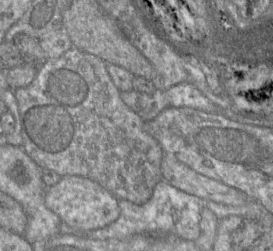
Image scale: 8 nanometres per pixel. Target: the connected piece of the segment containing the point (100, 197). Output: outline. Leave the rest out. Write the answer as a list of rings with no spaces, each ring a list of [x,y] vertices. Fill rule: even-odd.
[[[77,175],[62,176],[58,183],[48,187],[45,205],[53,211],[62,223],[77,232],[90,232],[114,222],[120,214],[118,199],[96,181]]]

